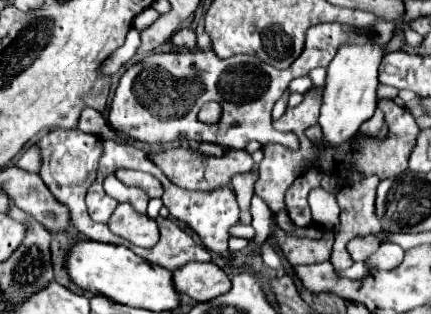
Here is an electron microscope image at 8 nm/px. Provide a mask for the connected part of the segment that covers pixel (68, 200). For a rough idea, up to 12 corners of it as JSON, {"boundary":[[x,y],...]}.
{"boundary":[[53,129],[37,145],[39,175],[87,239],[129,247],[91,221],[85,193],[101,139]]}

